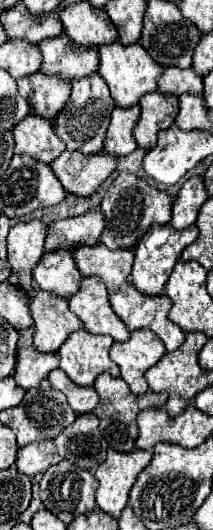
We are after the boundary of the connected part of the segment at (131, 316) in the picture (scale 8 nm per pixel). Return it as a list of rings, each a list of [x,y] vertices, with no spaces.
[[[128,280],[118,292],[110,294],[110,304],[118,314],[118,318],[130,330],[138,330],[138,328],[152,330],[164,342],[168,352],[178,350],[186,338],[186,334],[168,320],[172,300],[166,294],[144,296]]]

